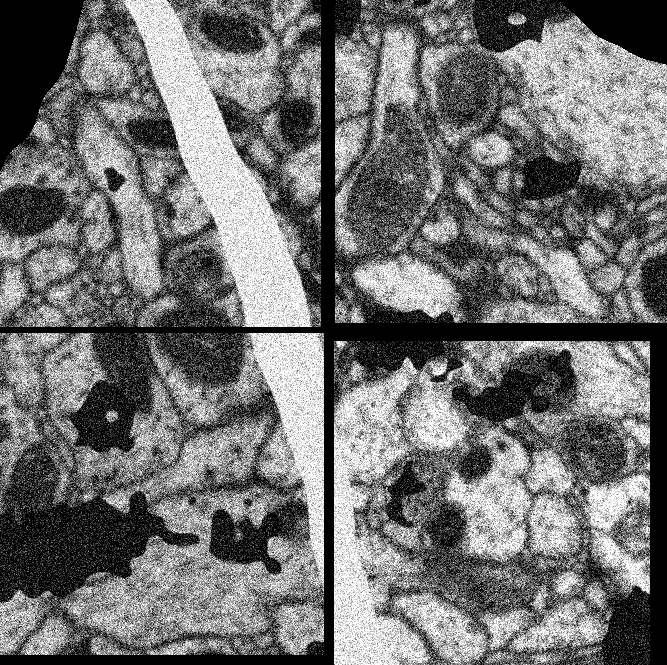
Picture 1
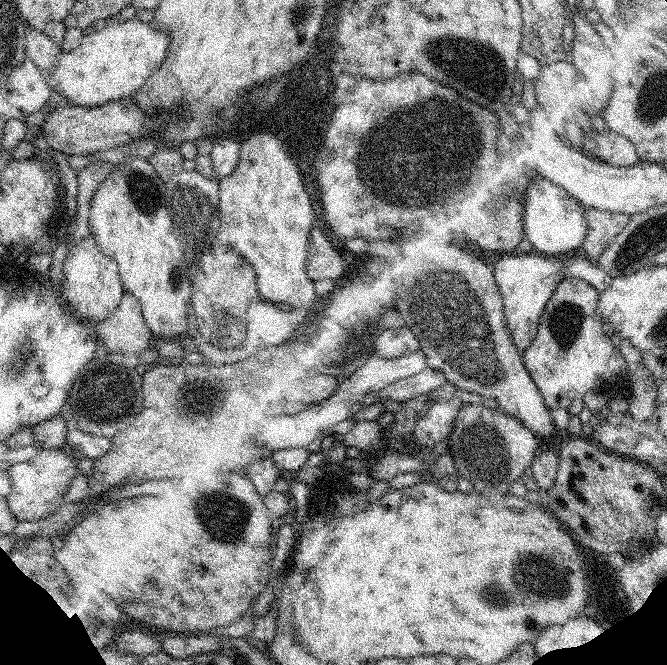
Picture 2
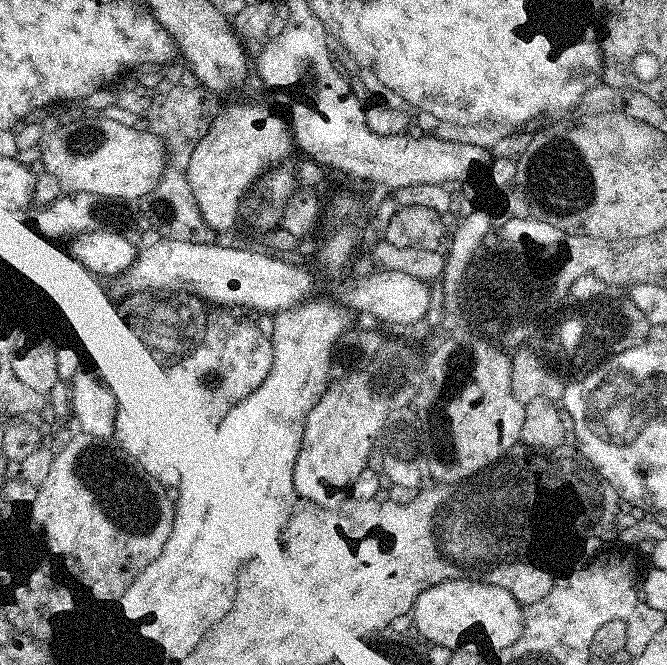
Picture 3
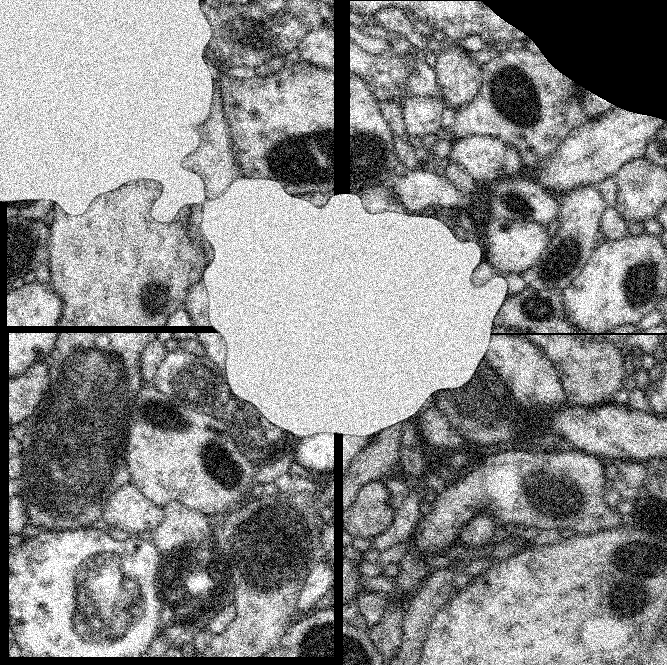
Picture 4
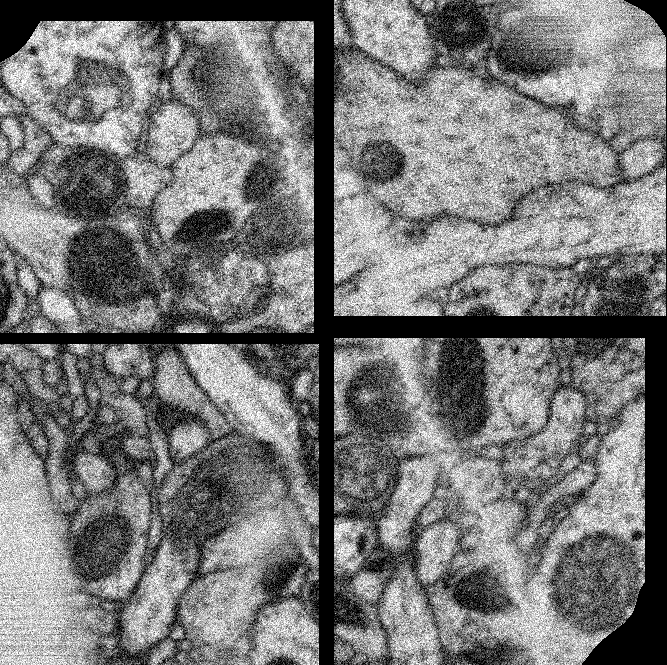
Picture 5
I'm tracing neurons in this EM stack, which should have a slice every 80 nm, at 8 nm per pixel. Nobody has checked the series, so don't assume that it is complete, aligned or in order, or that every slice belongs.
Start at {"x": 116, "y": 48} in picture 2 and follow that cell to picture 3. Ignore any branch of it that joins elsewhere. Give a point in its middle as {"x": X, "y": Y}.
{"x": 465, "y": 617}

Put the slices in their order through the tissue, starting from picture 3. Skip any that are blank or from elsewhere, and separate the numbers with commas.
3, 4, 5, 1, 2

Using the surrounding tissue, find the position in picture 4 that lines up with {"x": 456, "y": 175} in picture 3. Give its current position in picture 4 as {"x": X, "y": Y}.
{"x": 390, "y": 576}

